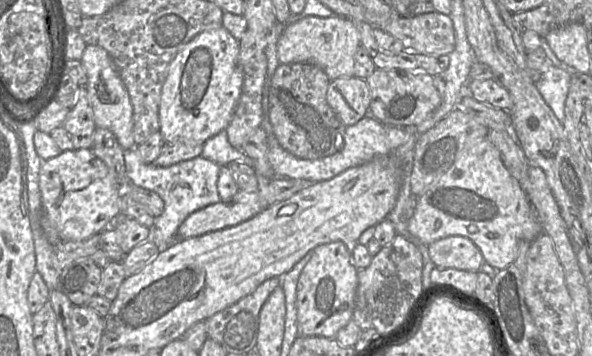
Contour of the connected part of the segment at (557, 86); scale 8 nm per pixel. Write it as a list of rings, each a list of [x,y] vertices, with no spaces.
[[[552,66],[540,73],[539,79],[534,79],[538,91],[560,121],[564,119],[572,77],[571,72]]]

